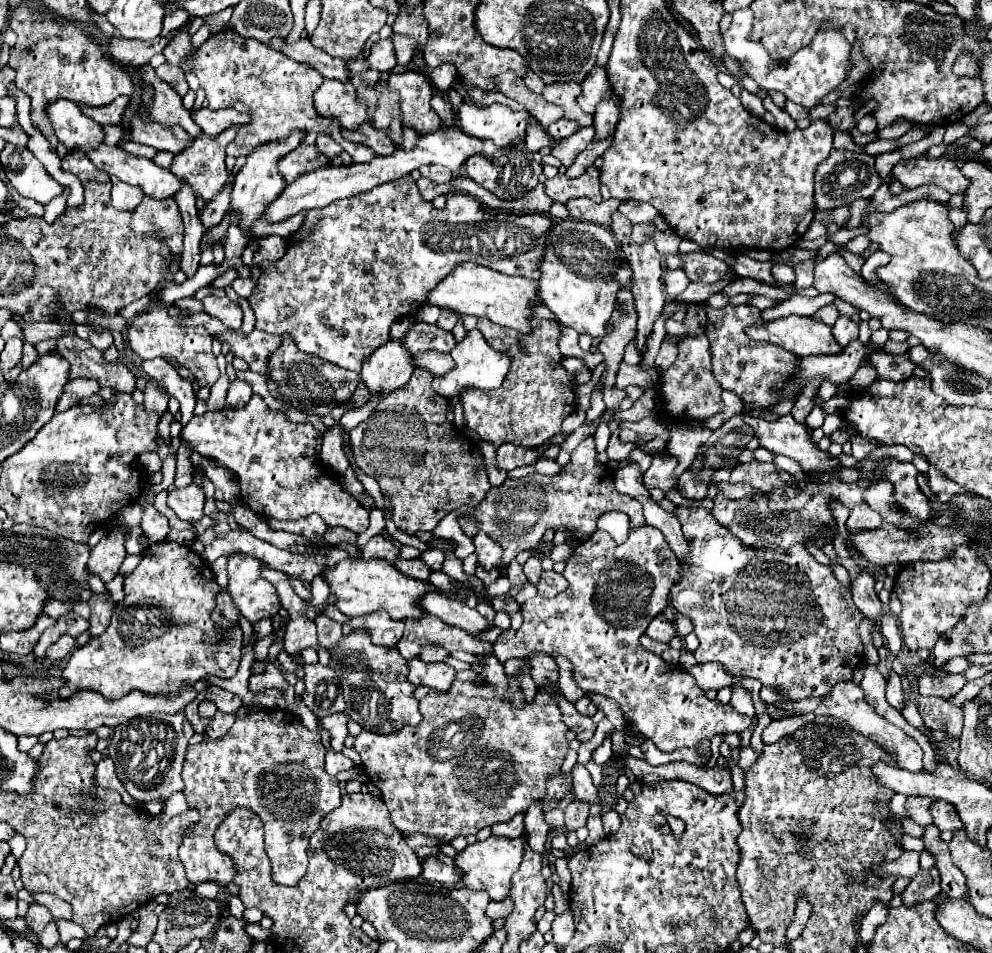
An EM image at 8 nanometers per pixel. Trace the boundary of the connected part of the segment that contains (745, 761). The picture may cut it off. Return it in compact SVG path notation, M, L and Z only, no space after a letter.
M749 745L740 751L738 765L746 772L755 763L756 759L757 755L755 754L754 749Z

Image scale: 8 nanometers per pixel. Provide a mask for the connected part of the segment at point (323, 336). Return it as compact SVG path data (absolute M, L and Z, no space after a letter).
M410 175L382 183L352 199L340 199L328 207L308 211L304 225L288 241L286 255L276 263L262 263L264 273L258 279L256 291L248 297L256 315L254 327L272 335L290 335L300 351L360 373L364 359L388 341L390 325L416 315L428 301L428 291L432 291L452 267L472 261L506 275L538 279L540 267L536 267L536 263L540 263L540 255L544 255L548 227L552 227L548 215L488 211L488 207L464 193L448 195L446 207L436 209L422 199Z

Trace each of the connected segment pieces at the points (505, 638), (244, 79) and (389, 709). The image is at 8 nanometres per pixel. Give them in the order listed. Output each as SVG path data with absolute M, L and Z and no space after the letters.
M650 525L632 529L628 541L622 545L614 543L606 531L596 531L586 541L578 543L562 575L568 581L568 589L564 593L556 595L554 599L544 599L540 595L528 599L520 609L524 615L522 627L506 629L496 639L494 653L500 663L508 659L530 659L536 653L566 657L572 663L574 681L584 693L600 693L618 701L628 727L642 733L664 753L682 747L698 747L702 739L712 739L714 735L722 733L738 733L750 727L750 717L740 715L732 705L720 705L718 701L706 699L704 691L696 687L696 681L688 671L684 671L680 665L662 661L662 657L646 651L638 641L652 617L660 615L668 605L670 587L680 577L678 557L664 541L660 529Z
M184 27L182 31L176 33L176 37L168 43L168 47L162 53L166 61L174 65L188 59L188 67L196 73L196 77L200 79L200 87L206 91L210 109L234 107L236 103L244 103L250 109L253 124L240 128L234 141L226 147L226 155L235 158L240 155L250 155L254 147L268 141L284 139L292 129L302 129L302 131L328 133L336 143L342 145L344 151L352 155L354 163L374 159L372 149L350 143L342 137L340 123L332 123L332 119L322 119L322 115L316 115L312 95L316 87L320 87L320 83L324 81L324 75L314 67L306 67L298 61L292 61L286 55L276 53L254 39L240 37L232 29L214 33L200 49L192 49L188 27Z
M356 629L344 635L336 647L330 651L330 667L336 671L340 679L340 687L344 687L346 697L346 713L352 721L362 725L362 729L372 733L394 733L404 725L416 727L422 719L418 711L418 701L412 697L414 687L408 683L408 665L400 651L372 645L364 631Z

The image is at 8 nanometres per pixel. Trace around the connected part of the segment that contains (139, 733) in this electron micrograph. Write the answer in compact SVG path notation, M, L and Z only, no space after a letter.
M182 711L176 715L150 715L146 717L146 721L150 723L144 723L144 717L136 717L130 723L116 727L108 745L108 753L116 765L120 781L124 783L128 793L142 803L156 797L168 799L172 793L184 791L180 773L188 739L194 735L192 725Z

